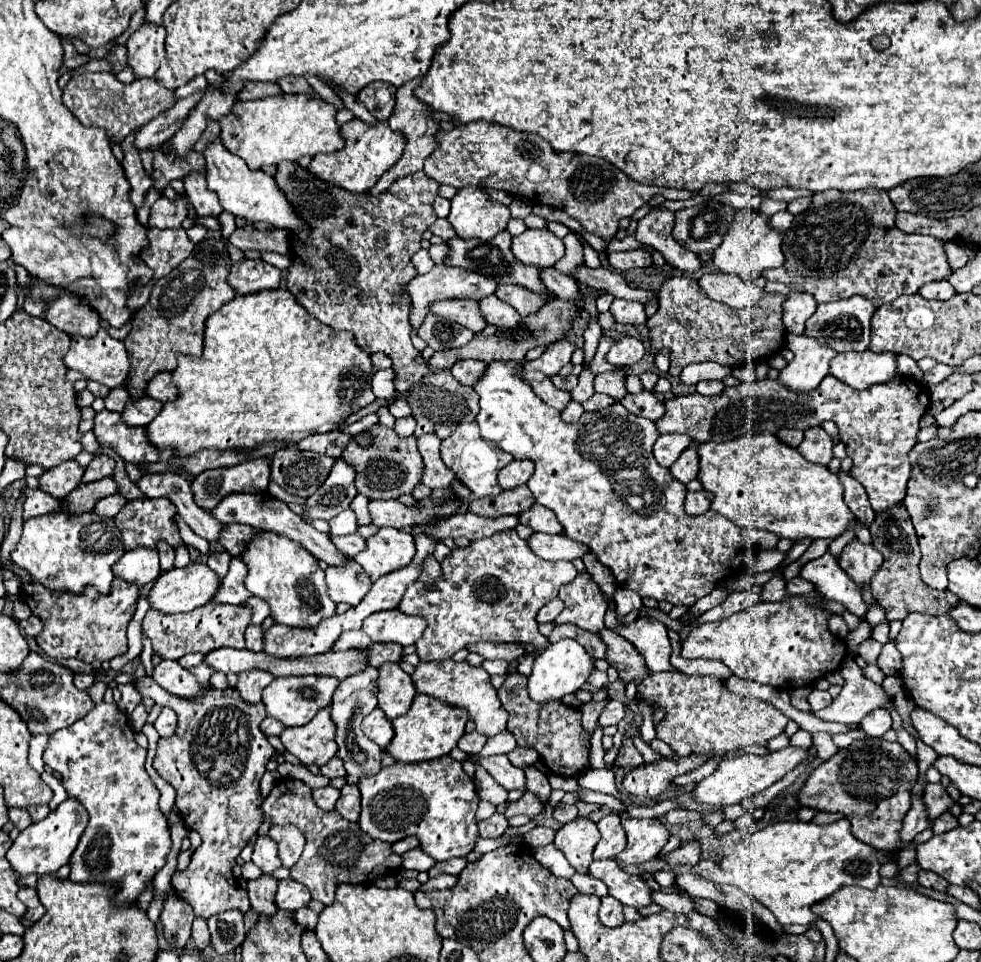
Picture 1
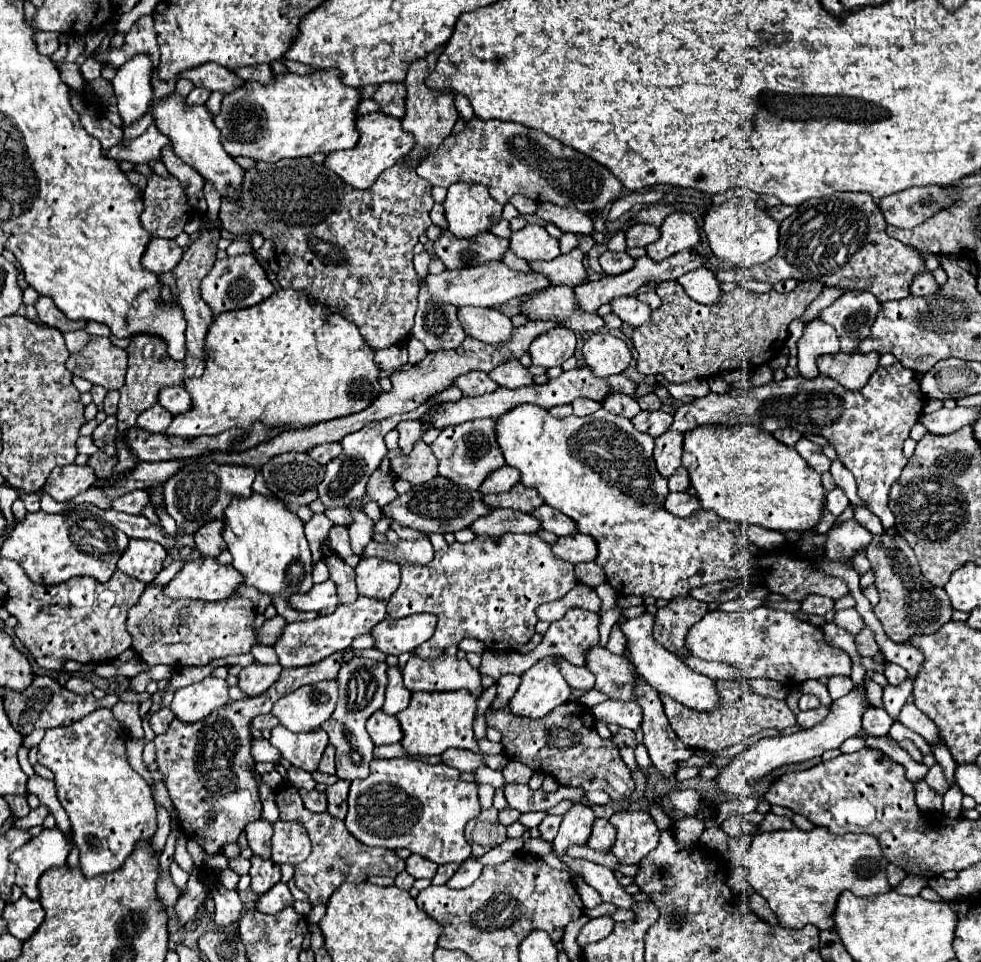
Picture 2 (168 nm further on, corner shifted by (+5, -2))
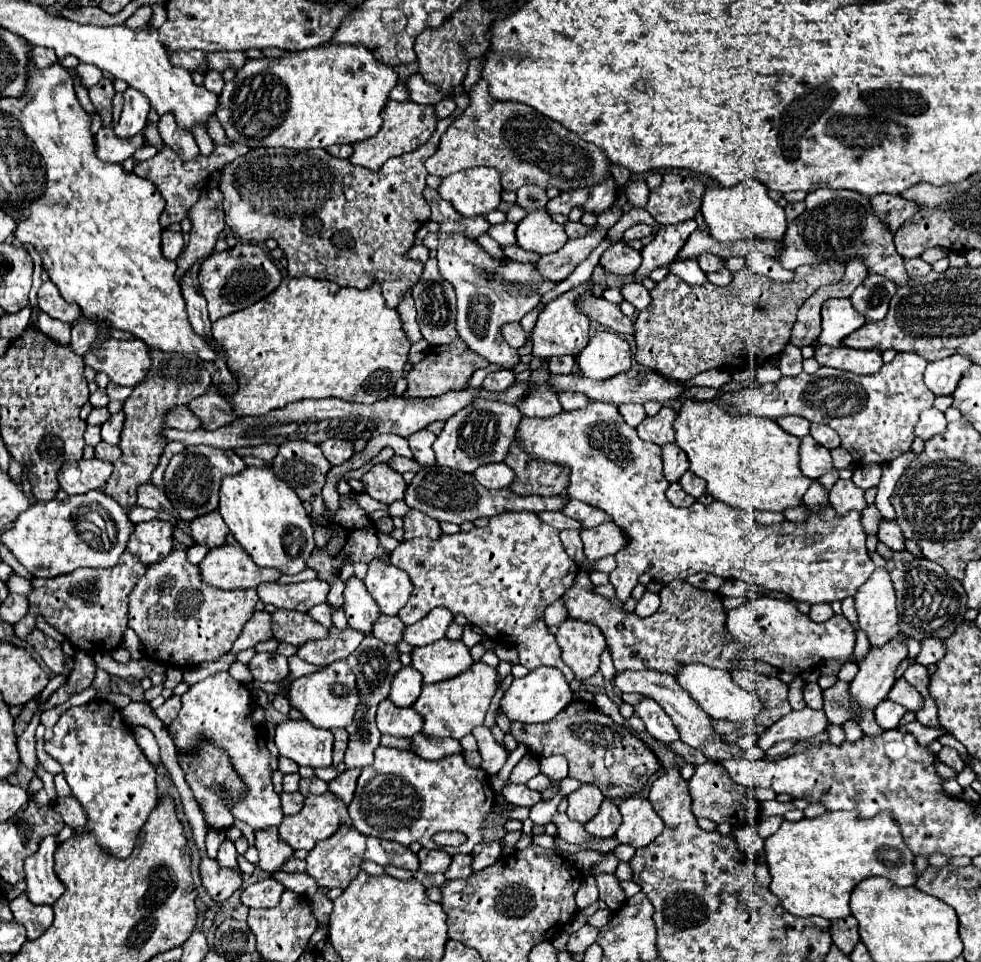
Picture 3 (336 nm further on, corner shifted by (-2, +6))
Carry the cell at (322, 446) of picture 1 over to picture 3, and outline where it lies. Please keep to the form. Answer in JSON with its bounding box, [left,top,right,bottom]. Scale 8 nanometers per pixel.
[320,438,354,466]

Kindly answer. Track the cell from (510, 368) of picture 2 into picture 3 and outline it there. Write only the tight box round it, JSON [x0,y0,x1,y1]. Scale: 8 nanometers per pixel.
[436,232,554,370]

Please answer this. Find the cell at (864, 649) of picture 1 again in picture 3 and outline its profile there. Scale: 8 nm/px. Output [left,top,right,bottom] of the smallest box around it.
[854,568,898,648]

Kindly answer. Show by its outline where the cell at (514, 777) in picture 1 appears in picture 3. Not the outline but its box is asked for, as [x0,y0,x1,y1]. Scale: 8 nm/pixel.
[412,734,462,760]

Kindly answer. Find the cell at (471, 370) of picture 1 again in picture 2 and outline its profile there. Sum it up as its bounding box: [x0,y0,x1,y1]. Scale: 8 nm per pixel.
[455,372,499,396]

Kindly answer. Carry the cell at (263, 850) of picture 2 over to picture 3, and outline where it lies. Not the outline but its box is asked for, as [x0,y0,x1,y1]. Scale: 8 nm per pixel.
[168,672,284,830]

